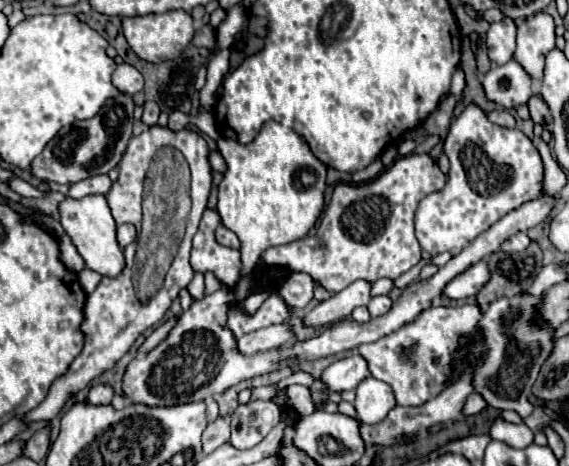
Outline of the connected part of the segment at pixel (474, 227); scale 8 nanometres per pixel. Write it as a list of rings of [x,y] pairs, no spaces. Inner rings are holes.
[[[469,104],[463,110],[463,114],[451,122],[443,150],[451,164],[447,184],[443,192],[425,196],[425,200],[419,202],[419,208],[415,212],[417,240],[421,248],[431,256],[437,256],[441,252],[461,252],[471,240],[475,240],[479,234],[491,228],[505,214],[519,208],[523,202],[535,200],[541,194],[543,164],[533,142],[517,128],[509,130],[509,128],[499,128],[497,124],[491,124],[483,114],[483,110],[475,104]]]

